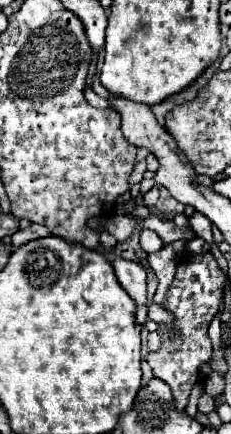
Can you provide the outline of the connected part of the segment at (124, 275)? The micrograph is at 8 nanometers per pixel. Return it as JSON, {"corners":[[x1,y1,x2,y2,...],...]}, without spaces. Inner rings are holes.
{"corners":[[113,257,113,269,115,275,121,283,121,287,131,295,131,299,137,305,145,305,147,303,147,273,143,269,143,265,135,263,135,261,127,261,121,257]]}

